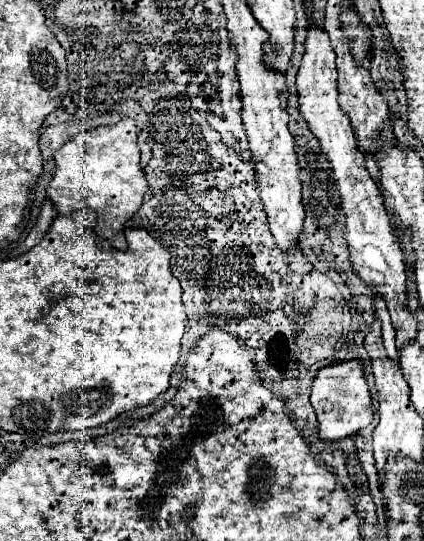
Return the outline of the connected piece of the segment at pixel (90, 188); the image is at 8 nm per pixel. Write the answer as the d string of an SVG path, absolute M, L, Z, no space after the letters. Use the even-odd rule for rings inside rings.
M123 118L113 126L85 130L55 150L55 174L47 184L47 196L53 200L59 214L71 214L87 206L97 214L97 234L113 248L123 250L125 222L141 208L143 196L149 190L145 172L139 166L139 128L131 118Z

